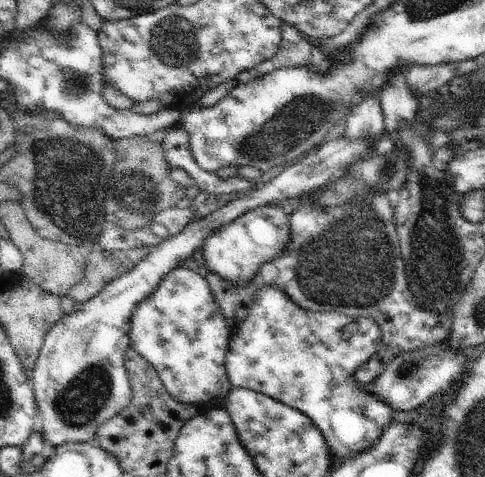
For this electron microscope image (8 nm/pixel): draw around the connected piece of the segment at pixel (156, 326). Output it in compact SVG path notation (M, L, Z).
M178 266L163 277L160 285L145 300L142 300L132 314L129 336L131 347L138 352L159 373L166 391L179 403L198 406L208 400L224 401L228 397L230 383L225 372L225 355L229 348L233 330L216 303L208 282L192 270Z

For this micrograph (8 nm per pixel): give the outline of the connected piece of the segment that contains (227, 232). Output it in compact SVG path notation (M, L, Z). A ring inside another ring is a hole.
M264 206L242 214L232 223L216 229L205 241L201 255L206 268L236 286L247 286L263 263L276 259L291 240L289 216L282 206Z

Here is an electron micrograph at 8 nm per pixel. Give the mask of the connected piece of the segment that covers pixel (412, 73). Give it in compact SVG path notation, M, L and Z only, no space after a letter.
M414 64L408 69L408 86L412 94L418 96L427 96L435 92L441 86L453 84L452 76L456 70L461 70L459 64L437 64L436 66L420 66Z

